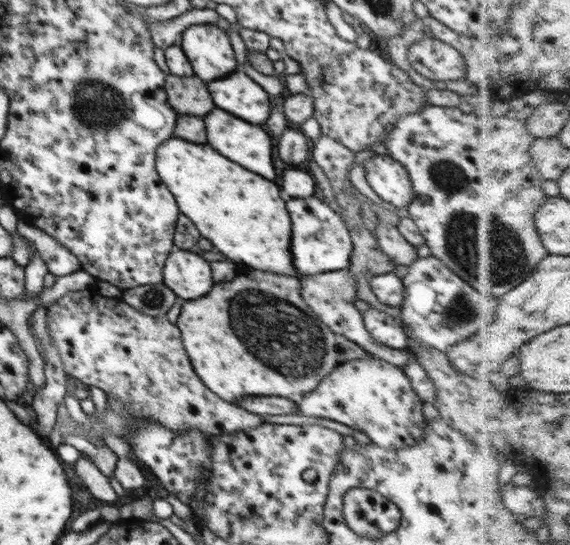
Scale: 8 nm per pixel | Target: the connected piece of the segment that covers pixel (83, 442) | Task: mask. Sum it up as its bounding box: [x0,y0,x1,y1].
[62,435,118,477]

